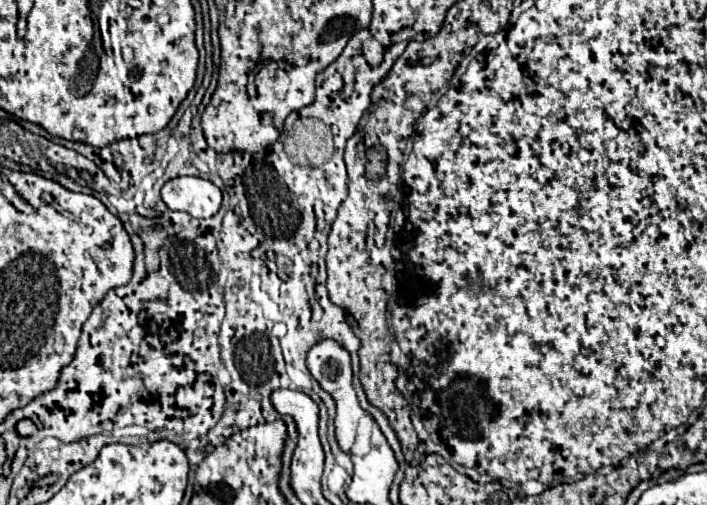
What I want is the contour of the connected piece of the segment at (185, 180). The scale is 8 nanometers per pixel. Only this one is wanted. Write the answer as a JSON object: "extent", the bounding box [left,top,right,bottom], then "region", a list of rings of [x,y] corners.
{"extent":[161,175,221,217],"region":[[[183,175],[183,177],[175,177],[171,181],[167,181],[161,189],[161,199],[171,207],[171,209],[177,209],[177,211],[187,211],[189,215],[193,217],[211,217],[219,211],[221,207],[221,189],[211,183],[209,179],[203,179],[203,177],[189,177],[189,175]]]}

